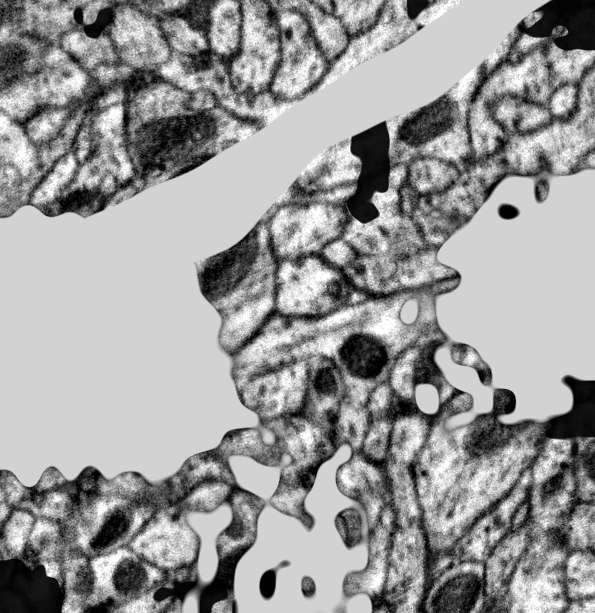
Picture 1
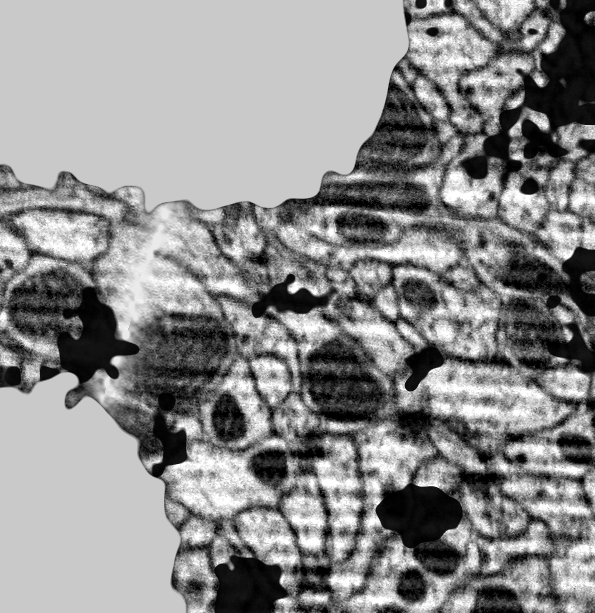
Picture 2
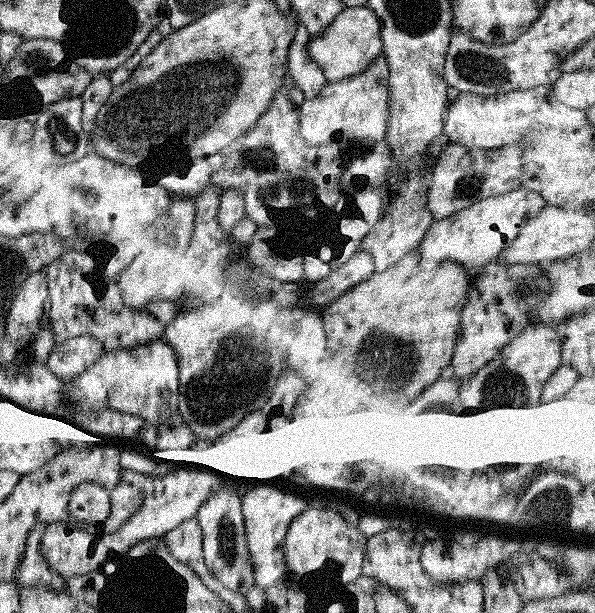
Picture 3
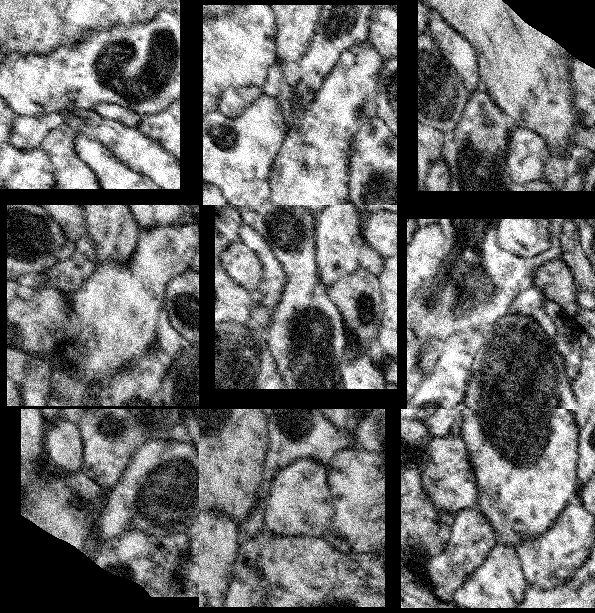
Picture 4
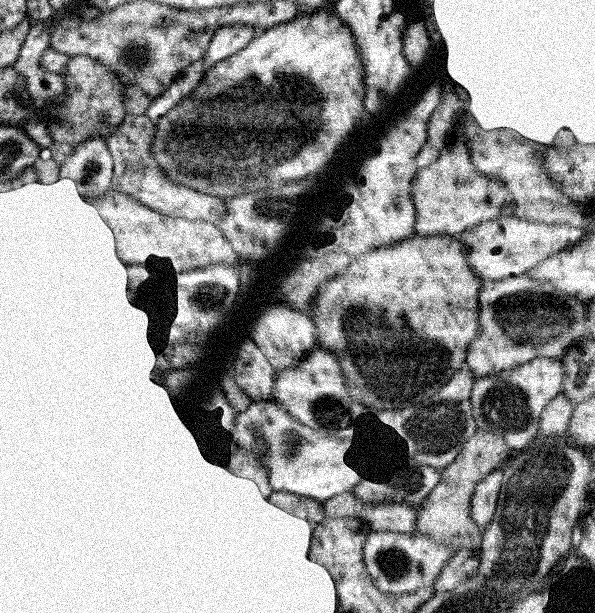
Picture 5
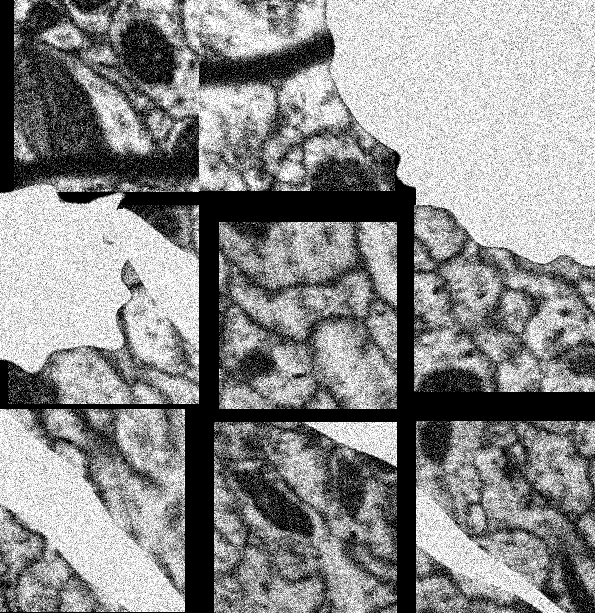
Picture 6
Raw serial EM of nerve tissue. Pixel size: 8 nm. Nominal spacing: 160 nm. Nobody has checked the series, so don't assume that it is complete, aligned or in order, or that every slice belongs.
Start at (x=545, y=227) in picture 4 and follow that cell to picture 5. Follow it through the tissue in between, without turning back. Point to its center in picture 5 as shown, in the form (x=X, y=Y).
(x=135, y=174)

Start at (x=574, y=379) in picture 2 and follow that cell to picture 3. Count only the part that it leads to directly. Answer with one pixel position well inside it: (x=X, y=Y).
(x=67, y=360)

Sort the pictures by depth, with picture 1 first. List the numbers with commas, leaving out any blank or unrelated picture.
1, 6, 3, 5, 2, 4

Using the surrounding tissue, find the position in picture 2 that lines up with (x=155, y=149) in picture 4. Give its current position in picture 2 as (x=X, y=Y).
(x=342, y=498)

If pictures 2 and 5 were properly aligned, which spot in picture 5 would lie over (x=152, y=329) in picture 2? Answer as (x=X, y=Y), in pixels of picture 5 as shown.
(x=420, y=316)

